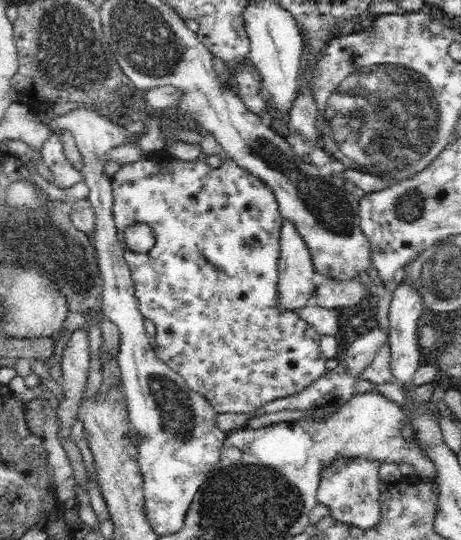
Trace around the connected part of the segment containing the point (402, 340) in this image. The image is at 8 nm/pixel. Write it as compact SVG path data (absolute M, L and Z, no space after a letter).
M401 286L393 292L394 298L389 309L390 367L395 382L403 386L419 366L416 330L423 303L408 286Z

